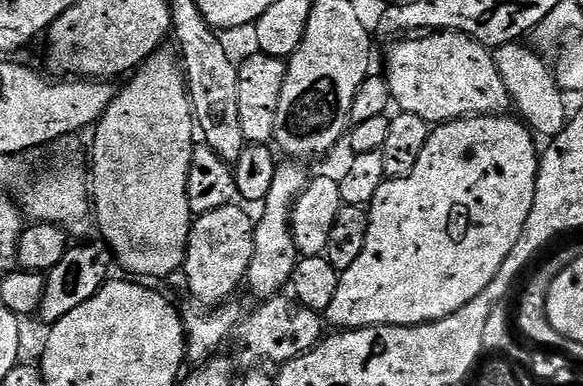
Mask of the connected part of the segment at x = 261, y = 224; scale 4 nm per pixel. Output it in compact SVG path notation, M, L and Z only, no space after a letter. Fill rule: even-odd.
M297 163L278 164L275 171L275 180L271 183L271 191L267 191L267 199L263 202L265 209L261 218L256 218L253 227L255 239L255 251L251 255L251 267L247 285L250 285L261 295L277 295L282 292L281 288L288 286L293 279L293 272L299 260L299 254L295 247L295 239L291 231L289 214L297 197L303 192L307 184L307 176ZM289 164L289 165L285 165Z

